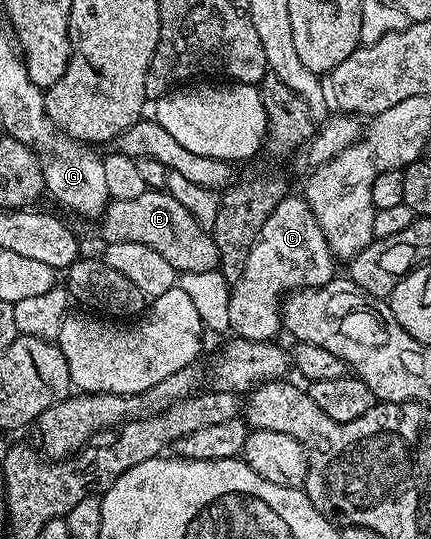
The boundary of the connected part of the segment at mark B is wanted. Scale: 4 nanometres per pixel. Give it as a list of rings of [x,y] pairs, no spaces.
[[[146,189],[139,193],[139,197],[131,197],[128,201],[110,199],[101,215],[99,226],[106,244],[138,242],[140,245],[147,245],[161,253],[177,273],[218,270],[219,249],[212,234],[200,227],[195,217],[191,217],[191,213],[187,213],[187,209],[183,209],[183,205],[179,205],[179,201],[175,201],[175,197],[171,197],[164,189]]]

